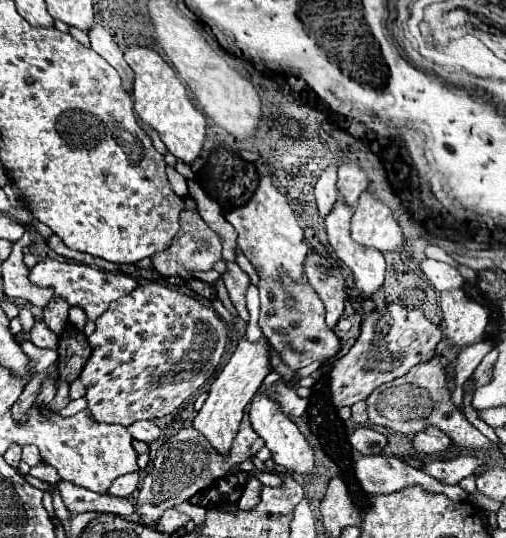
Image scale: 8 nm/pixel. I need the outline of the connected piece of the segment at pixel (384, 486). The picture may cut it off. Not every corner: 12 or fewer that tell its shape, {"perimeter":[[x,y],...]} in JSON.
{"perimeter":[[361,456],[355,476],[367,494],[409,486],[461,502],[469,494],[441,484],[395,456]]}

